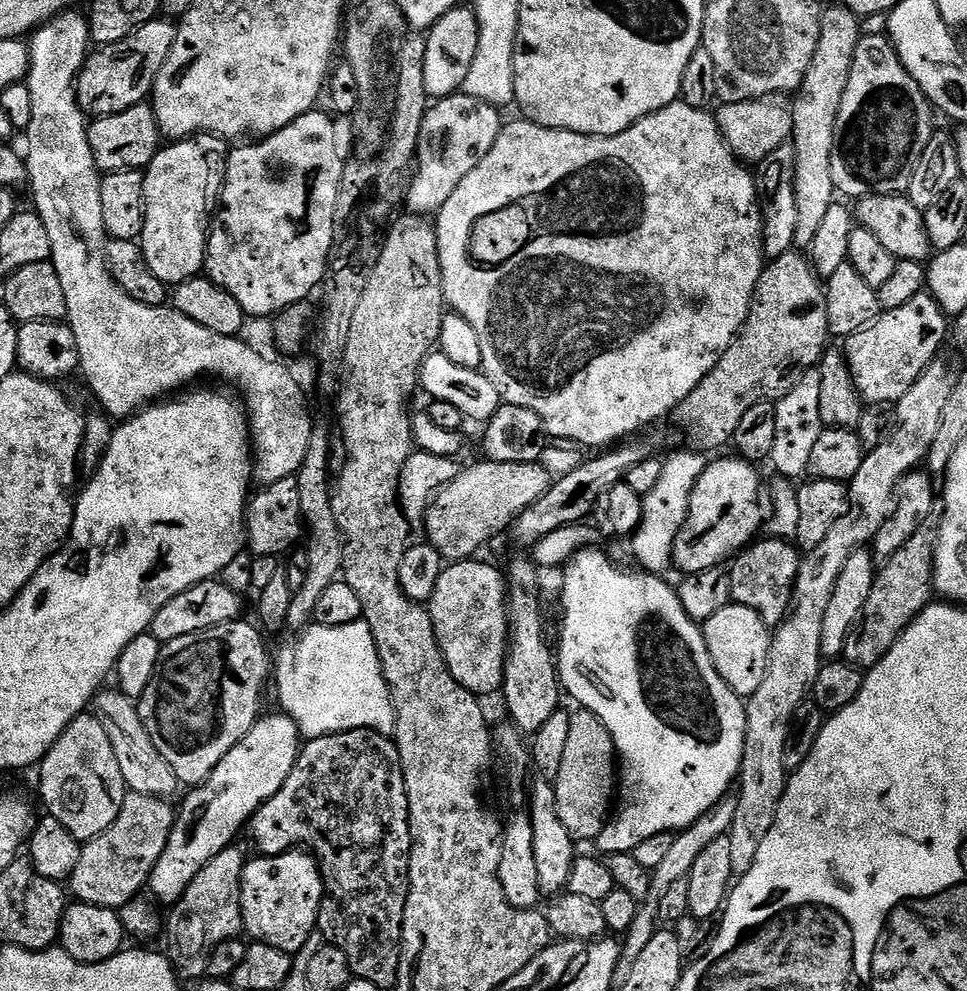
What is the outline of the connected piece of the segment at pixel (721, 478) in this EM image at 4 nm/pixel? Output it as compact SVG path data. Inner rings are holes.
M731 459L716 460L713 464L711 461L696 484L696 491L692 493L692 504L688 508L688 517L672 547L672 563L677 569L681 568L681 573L691 574L719 568L725 562L731 561L761 535L760 527L769 519L772 497L766 484L764 488L764 480L760 477L759 470L756 469L759 467L747 460Z

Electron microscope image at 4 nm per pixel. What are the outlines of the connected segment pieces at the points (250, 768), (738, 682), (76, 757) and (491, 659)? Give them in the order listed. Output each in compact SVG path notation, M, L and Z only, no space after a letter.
M286 714L279 715L265 715L257 722L238 742L238 746L234 746L234 750L218 762L210 778L189 791L192 793L178 808L166 850L162 850L162 858L158 858L147 882L150 892L152 888L151 895L161 905L171 906L179 902L186 886L194 882L194 874L198 874L198 870L202 870L214 854L222 854L226 848L233 847L237 843L236 835L243 828L245 831L252 815L266 801L274 798L278 790L282 790L290 770L296 765L302 737L293 720Z
M731 603L722 610L718 610L718 614L714 614L714 618L707 620L702 626L702 631L706 650L714 662L714 670L718 670L718 674L724 679L726 686L730 686L730 690L734 690L742 698L752 696L754 690L758 690L758 686L762 686L762 678L766 674L768 651L772 645L769 625L764 624L762 618L758 618L758 614L754 614L754 610L750 610L750 606Z
M81 714L66 726L54 746L38 765L40 796L44 799L47 815L58 818L70 834L81 842L94 839L108 831L118 818L129 788L122 778L121 767L114 756L114 747L102 730L95 714Z
M469 558L449 563L434 586L434 594L427 602L428 613L434 626L436 641L450 674L467 692L485 698L491 692L499 693L504 687L504 662L508 659L510 629L508 627L508 597L506 576L492 564L483 564L480 558Z

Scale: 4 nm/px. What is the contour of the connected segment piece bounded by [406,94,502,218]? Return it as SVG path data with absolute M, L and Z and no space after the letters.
M441 96L437 104L440 105L431 109L430 124L444 131L444 145L437 156L432 156L425 162L420 173L415 173L406 197L407 211L420 218L439 214L442 206L450 202L450 194L458 190L458 182L462 182L462 178L466 178L466 174L470 174L470 170L474 170L474 166L478 166L478 162L490 154L490 146L498 142L502 127L501 109L472 96Z

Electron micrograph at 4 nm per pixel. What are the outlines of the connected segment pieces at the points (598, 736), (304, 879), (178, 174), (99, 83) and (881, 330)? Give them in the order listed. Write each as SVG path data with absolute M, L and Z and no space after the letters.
M577 709L571 718L561 769L553 783L556 813L575 843L593 843L599 839L610 816L616 794L617 774L612 735L594 713Z
M304 850L284 852L280 856L261 855L260 860L249 859L244 865L240 887L240 909L244 919L244 932L252 935L258 944L274 946L278 950L295 954L306 946L310 934L317 931L320 922L320 903L324 897L324 883L315 856Z
M201 134L161 147L143 169L144 229L138 243L144 252L145 266L167 286L195 280L204 272L208 234L214 219L214 193L225 160L225 141Z
M157 18L149 24L143 24L122 42L97 47L80 71L78 81L80 108L85 117L122 114L145 103L151 97L152 87L156 85L162 66L166 66L166 58L170 58L176 29L177 25L171 19Z
M921 294L898 310L884 312L880 319L866 330L847 337L845 344L848 345L843 345L842 351L848 360L848 369L854 378L854 386L858 390L860 399L868 406L894 406L897 404L902 398L902 394L906 394L906 390L910 390L910 386L914 386L914 382L918 382L918 378L931 366L932 361L941 355L940 347L943 346L947 336L949 339L949 317L945 316L933 296Z

